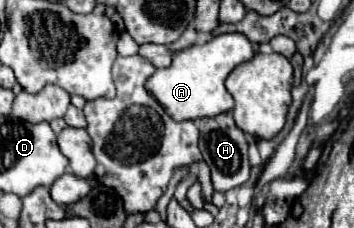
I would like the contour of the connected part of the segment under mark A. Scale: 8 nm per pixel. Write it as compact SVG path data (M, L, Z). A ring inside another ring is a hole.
M223 33L213 37L203 45L193 45L177 51L171 67L157 69L147 81L147 91L165 107L167 115L175 121L215 117L219 113L229 113L233 109L233 97L225 89L225 79L229 73L255 57L253 43L243 33Z

